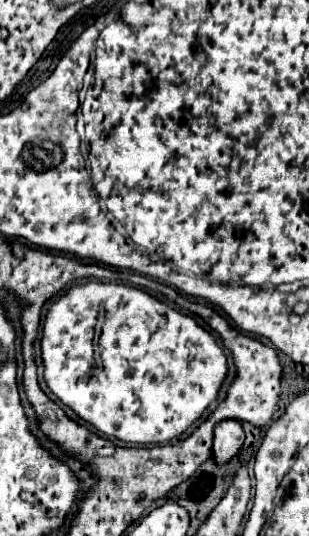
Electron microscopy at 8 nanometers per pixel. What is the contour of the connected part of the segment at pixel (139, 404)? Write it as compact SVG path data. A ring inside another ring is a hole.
M88 282L88 284L80 284L70 288L62 298L58 298L52 308L46 314L44 320L44 330L42 330L42 362L44 362L44 380L48 384L48 388L56 394L58 400L62 400L68 408L72 408L82 420L86 420L88 424L92 424L96 430L100 430L106 436L116 436L118 440L124 442L132 442L132 444L166 444L174 438L178 438L180 434L184 434L202 414L204 410L218 398L218 392L228 376L228 362L226 362L226 354L222 352L222 348L216 344L216 338L206 332L202 326L198 326L198 322L174 308L170 308L168 304L156 300L145 290L134 288L134 286L124 286L124 284L104 284L104 282ZM104 308L104 326L102 326L102 334L100 334L100 366L98 366L98 356L94 354L94 332L96 332L96 322L98 322L98 314Z

